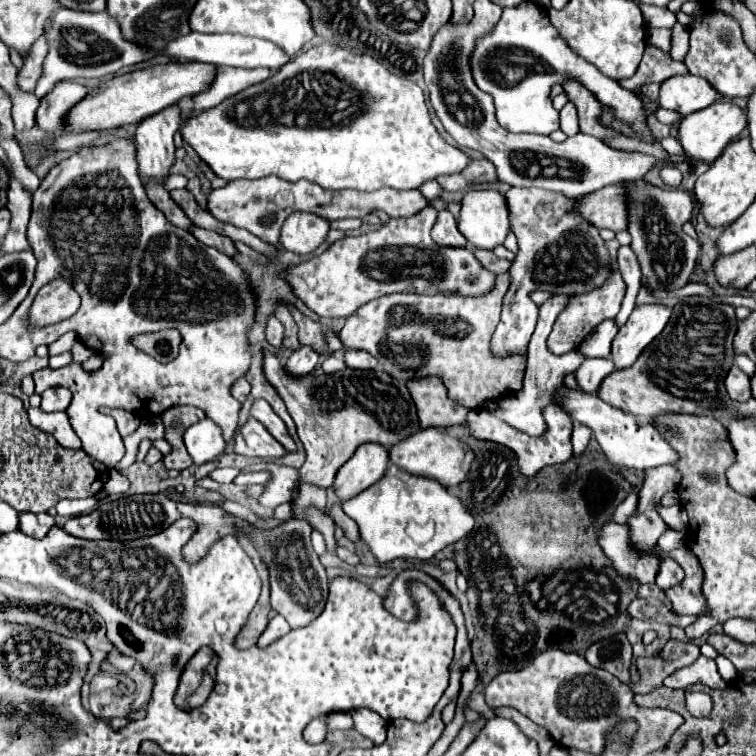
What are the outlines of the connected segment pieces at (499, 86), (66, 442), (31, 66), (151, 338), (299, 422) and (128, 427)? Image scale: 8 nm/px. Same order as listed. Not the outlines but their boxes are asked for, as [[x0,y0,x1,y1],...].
[[470,1,656,143],[28,407,82,449],[18,37,48,91],[134,329,180,361],[264,353,420,507],[104,409,140,437]]

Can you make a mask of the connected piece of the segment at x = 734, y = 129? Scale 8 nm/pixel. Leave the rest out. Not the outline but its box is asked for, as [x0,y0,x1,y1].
[678,101,746,163]

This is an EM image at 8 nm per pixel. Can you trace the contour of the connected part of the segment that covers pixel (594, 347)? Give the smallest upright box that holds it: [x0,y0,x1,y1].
[580,321,618,357]

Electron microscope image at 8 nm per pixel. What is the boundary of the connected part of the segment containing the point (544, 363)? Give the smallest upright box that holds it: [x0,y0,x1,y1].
[484,295,584,437]

